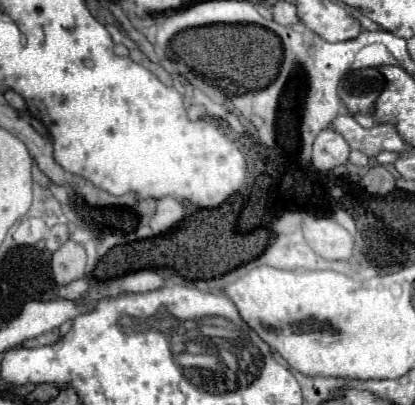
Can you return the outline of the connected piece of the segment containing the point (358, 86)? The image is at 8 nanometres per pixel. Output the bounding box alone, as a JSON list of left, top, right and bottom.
[339,69,385,115]

